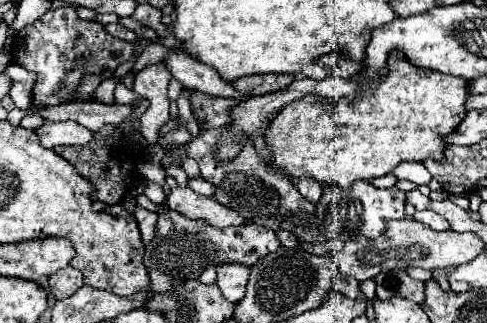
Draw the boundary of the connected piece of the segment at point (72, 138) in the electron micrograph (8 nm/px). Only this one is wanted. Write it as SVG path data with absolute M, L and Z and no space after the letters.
M66 120L66 122L46 122L42 128L34 130L40 138L40 144L44 148L54 148L58 144L66 144L66 146L84 146L88 142L94 140L94 132L80 126L74 120Z

